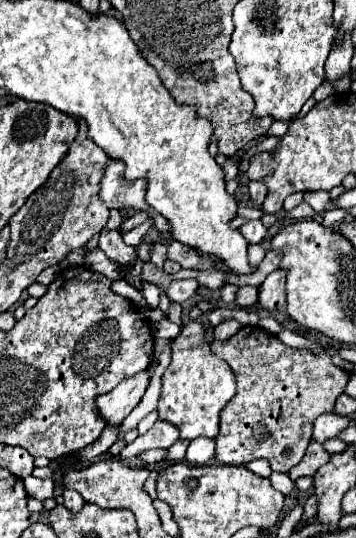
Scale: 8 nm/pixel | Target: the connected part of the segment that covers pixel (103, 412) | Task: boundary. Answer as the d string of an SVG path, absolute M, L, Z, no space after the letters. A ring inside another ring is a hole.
M142 371L132 379L122 381L116 389L112 389L106 395L100 395L96 399L96 407L98 407L98 415L104 419L106 425L120 425L130 411L140 403L146 387L148 387L148 373Z

